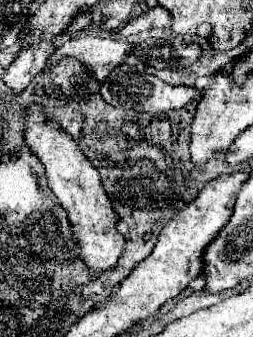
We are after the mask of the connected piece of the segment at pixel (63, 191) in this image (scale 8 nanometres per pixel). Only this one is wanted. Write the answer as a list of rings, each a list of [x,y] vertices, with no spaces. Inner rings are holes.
[[[36,104],[28,106],[24,140],[34,150],[34,154],[40,158],[40,162],[44,164],[48,186],[56,194],[62,208],[68,212],[68,218],[72,224],[72,236],[78,242],[80,260],[86,264],[90,276],[98,278],[104,270],[116,266],[116,262],[124,250],[124,236],[116,230],[120,216],[116,214],[108,194],[104,192],[98,170],[80,152],[80,148],[72,140],[72,136],[62,132],[56,122],[46,120],[40,114],[40,108]]]

